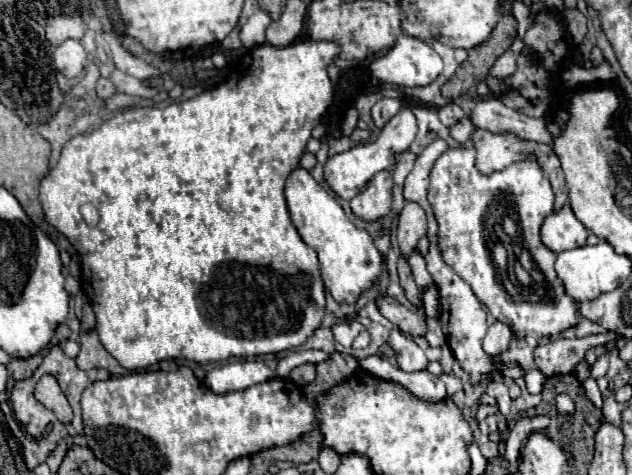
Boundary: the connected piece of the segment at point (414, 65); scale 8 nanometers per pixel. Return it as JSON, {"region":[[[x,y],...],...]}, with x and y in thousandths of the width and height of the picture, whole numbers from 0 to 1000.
{"region":[[[636,74],[611,116],[589,128],[585,149],[604,175],[661,183],[690,171],[699,154],[699,124],[677,91]]]}

